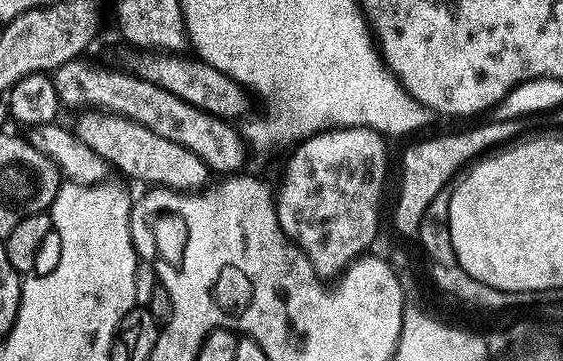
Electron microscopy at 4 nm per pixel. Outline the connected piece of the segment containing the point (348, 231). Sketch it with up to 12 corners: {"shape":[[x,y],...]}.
{"shape":[[371,128],[305,137],[278,221],[323,278],[378,236],[385,143]]}

